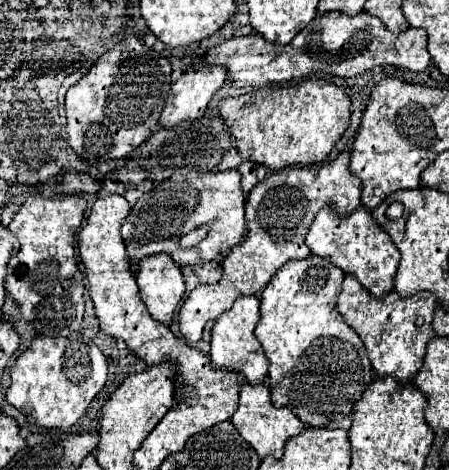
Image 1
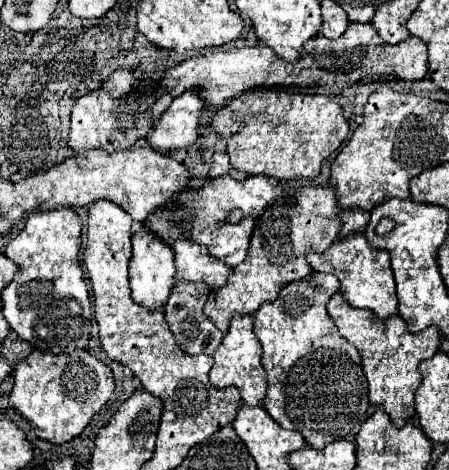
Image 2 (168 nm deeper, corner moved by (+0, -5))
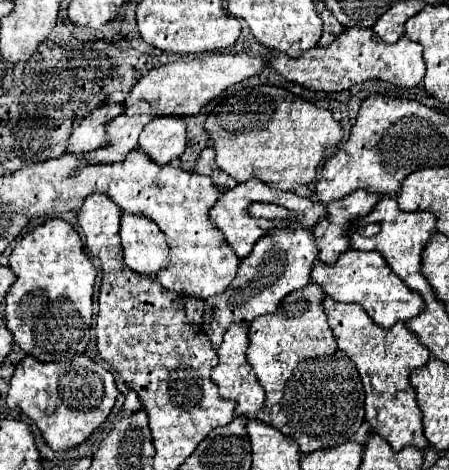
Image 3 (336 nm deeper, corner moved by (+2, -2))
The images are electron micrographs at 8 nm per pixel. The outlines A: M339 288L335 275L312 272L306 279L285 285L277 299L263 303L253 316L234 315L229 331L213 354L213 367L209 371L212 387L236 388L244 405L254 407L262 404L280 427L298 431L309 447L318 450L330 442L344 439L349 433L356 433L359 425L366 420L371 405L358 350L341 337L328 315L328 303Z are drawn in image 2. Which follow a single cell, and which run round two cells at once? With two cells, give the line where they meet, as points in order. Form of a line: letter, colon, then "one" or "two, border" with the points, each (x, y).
A: two, border (253, 316), (252, 330), (261, 348), (260, 361), (267, 381), (262, 404)

